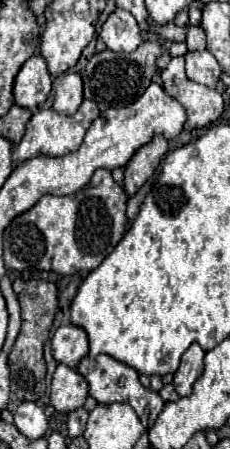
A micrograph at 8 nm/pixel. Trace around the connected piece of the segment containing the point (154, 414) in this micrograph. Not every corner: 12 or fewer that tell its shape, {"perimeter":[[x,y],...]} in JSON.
{"perimeter":[[84,357],[78,373],[98,403],[132,405],[152,427],[166,405],[132,367]]}

